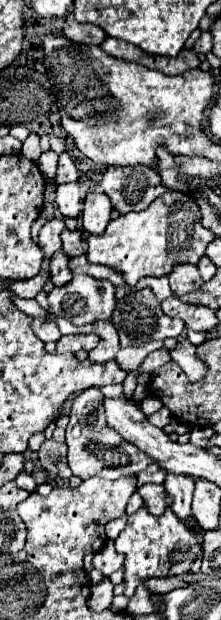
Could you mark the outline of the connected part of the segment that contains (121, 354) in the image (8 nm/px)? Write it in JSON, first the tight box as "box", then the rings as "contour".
{"box":[116,340,163,371],"contour":[[[152,340],[150,343],[146,343],[144,347],[129,346],[126,347],[126,349],[120,349],[120,351],[118,351],[116,361],[118,361],[118,365],[120,365],[122,369],[134,371],[134,369],[140,367],[140,363],[146,359],[146,355],[148,355],[150,351],[155,351],[163,347],[163,341],[161,340]]]}

